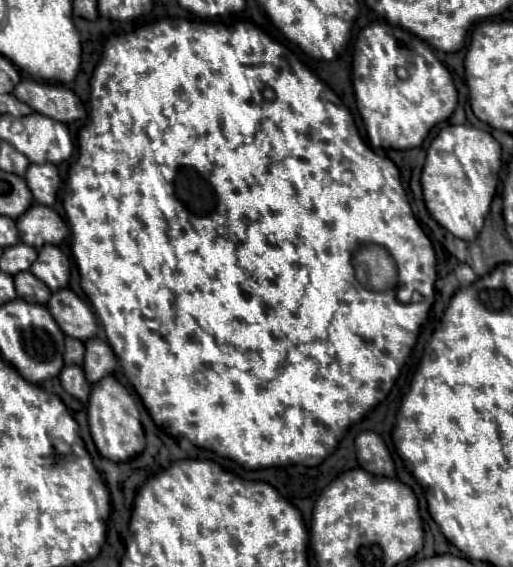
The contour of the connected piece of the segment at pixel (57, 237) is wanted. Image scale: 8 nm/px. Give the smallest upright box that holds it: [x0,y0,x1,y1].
[18,205,68,249]

